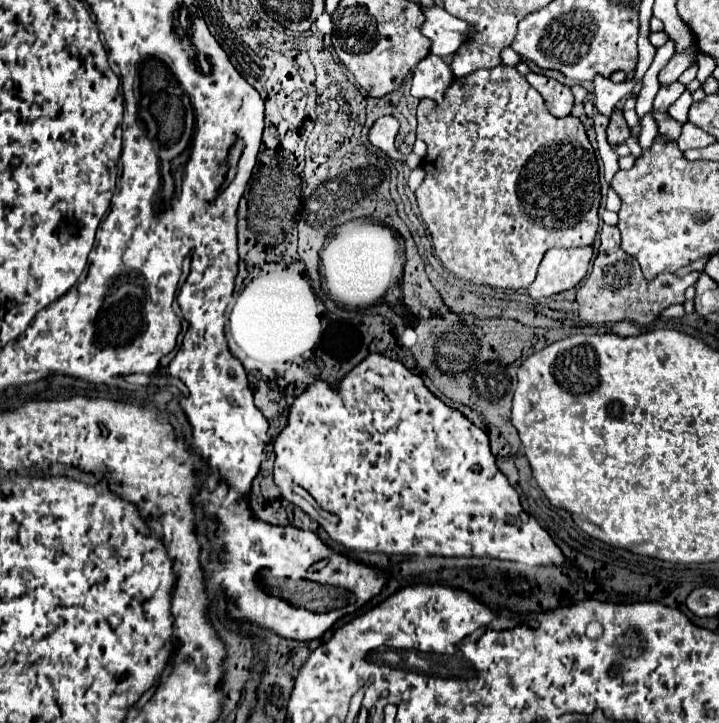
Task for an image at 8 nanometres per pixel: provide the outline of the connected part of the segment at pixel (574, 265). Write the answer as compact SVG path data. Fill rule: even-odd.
M593 247L547 251L539 265L537 279L527 289L529 297L533 299L549 297L577 287L589 271L591 257L593 257Z

